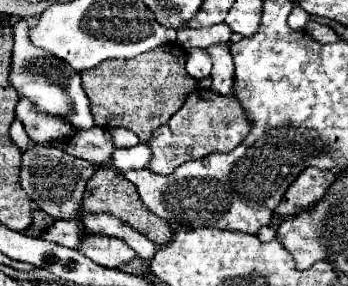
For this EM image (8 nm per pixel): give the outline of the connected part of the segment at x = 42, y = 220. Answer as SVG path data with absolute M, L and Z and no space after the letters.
M36 210L36 212L34 212L34 224L32 224L32 228L30 228L30 234L32 234L32 236L40 236L40 232L42 232L44 228L48 228L50 224L54 224L54 218L50 218L48 214Z

